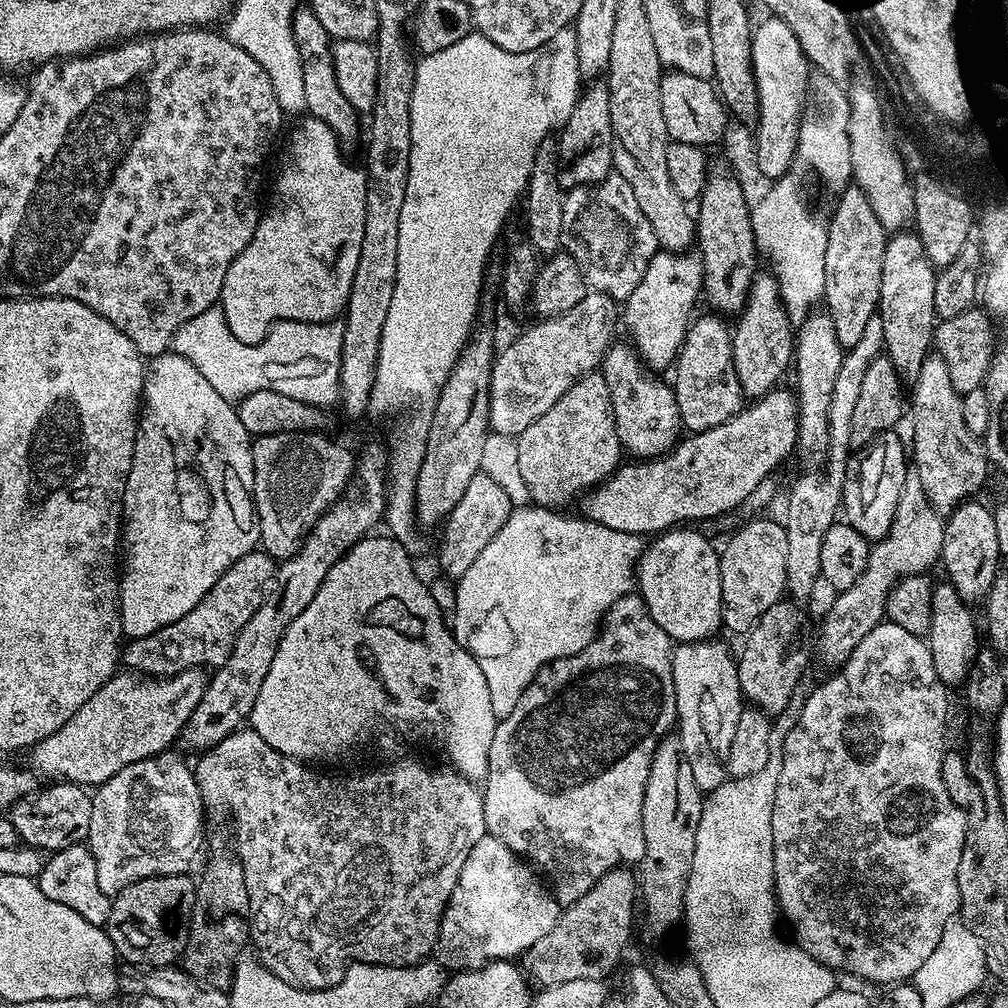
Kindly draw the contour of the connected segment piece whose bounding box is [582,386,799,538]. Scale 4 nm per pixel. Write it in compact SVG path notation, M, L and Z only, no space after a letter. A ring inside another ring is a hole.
M776 386L771 392L761 396L760 399L753 399L747 406L741 407L736 415L731 416L726 422L722 422L718 426L714 426L705 432L695 433L691 438L681 439L678 444L667 455L659 456L656 459L641 459L639 462L621 463L620 467L608 477L603 480L601 484L597 484L591 492L583 497L584 512L582 512L583 519L593 520L602 526L606 526L610 530L620 530L626 534L634 534L641 538L651 537L653 534L667 532L677 526L687 525L689 522L696 522L692 520L712 520L715 516L724 516L727 512L732 512L740 503L751 501L754 490L762 481L769 479L773 475L772 471L787 458L791 452L797 451L796 435L799 432L799 418L797 416L797 405L795 395L791 391L788 392L783 386Z

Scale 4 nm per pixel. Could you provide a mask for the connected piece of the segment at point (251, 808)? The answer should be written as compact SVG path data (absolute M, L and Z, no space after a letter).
M248 726L231 732L201 756L204 757L194 764L200 797L209 809L228 807L236 823L234 847L237 858L242 862L250 898L250 940L253 945L256 943L255 955L265 968L269 968L290 986L319 990L340 984L350 964L385 964L391 968L411 968L433 955L440 939L440 919L458 882L458 874L462 874L462 866L466 866L466 854L470 854L470 850L474 850L474 842L486 834L484 794L473 781L467 780L451 766L427 768L416 760L400 760L393 768L380 768L377 772L364 772L361 776L327 776L324 772L315 772L312 769L315 767L307 763L291 760L276 752Z

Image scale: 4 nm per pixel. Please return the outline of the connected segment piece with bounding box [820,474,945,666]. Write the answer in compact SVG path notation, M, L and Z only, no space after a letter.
M909 474L898 497L898 510L890 530L881 540L871 545L866 570L862 578L844 592L839 593L828 612L828 621L820 632L820 652L828 664L843 665L850 654L885 619L884 607L890 590L905 576L927 573L932 563L936 564L943 554L945 521L930 504L922 484L914 474Z

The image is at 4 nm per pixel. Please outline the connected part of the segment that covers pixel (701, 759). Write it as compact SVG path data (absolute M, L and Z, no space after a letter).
M710 639L699 640L697 644L676 644L672 653L678 735L686 754L686 762L690 762L690 770L694 773L694 782L698 782L701 792L705 794L722 786L729 779L730 744L734 742L734 730L738 727L742 707L736 660L733 653L732 656L728 653L726 645L716 643L715 639Z

